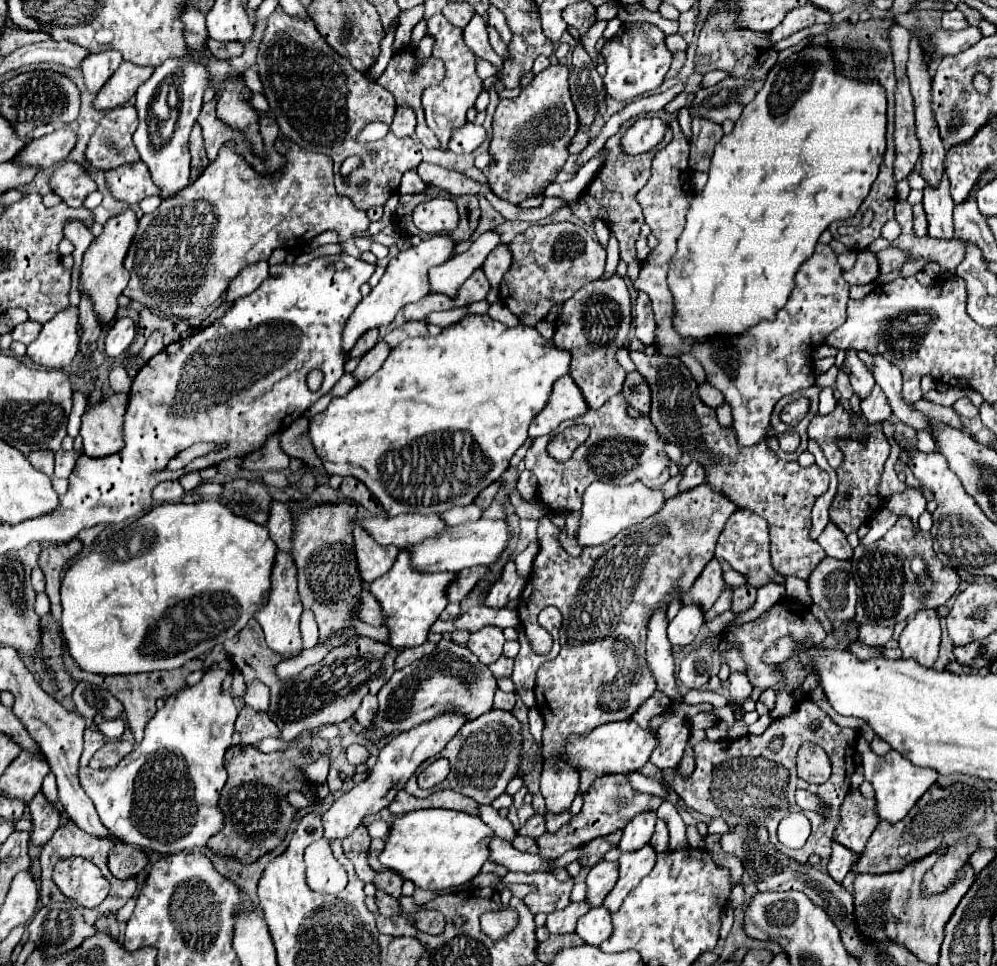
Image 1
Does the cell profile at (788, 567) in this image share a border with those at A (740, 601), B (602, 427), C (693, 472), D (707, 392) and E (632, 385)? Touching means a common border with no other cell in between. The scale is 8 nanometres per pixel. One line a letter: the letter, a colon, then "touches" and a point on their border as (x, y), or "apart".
A: apart
B: touches (655, 428)
C: touches (702, 469)
D: touches (704, 401)
E: touches (648, 388)

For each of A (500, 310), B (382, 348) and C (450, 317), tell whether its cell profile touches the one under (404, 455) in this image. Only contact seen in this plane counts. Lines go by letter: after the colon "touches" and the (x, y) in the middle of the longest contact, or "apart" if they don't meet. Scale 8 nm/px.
A: touches (501, 321)
B: touches (378, 369)
C: touches (456, 321)

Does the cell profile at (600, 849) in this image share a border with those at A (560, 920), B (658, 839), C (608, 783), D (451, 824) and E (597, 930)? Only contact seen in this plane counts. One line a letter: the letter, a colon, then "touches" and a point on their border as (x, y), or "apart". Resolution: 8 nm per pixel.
A: apart
B: apart
C: touches (601, 836)
D: apart
E: apart

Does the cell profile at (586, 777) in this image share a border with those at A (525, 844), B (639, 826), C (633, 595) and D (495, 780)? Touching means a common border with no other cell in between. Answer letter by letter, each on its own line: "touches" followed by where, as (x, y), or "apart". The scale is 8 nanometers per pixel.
A: apart
B: apart
C: touches (583, 736)
D: apart

